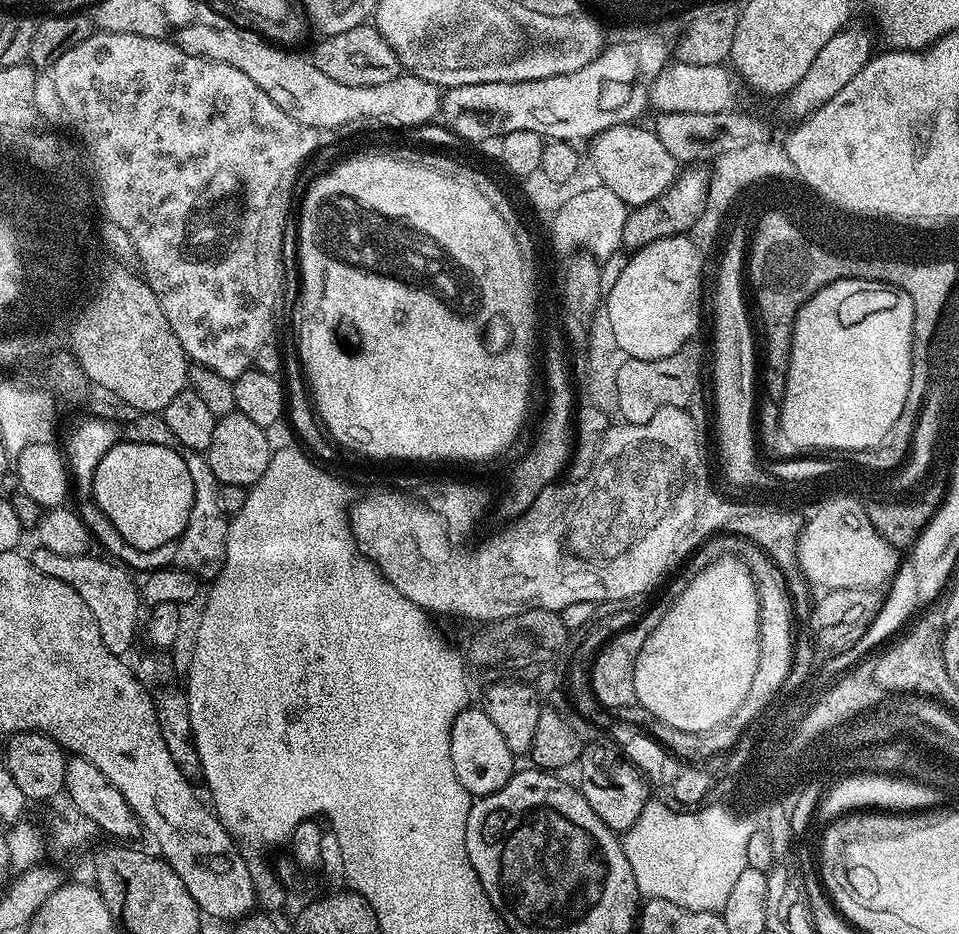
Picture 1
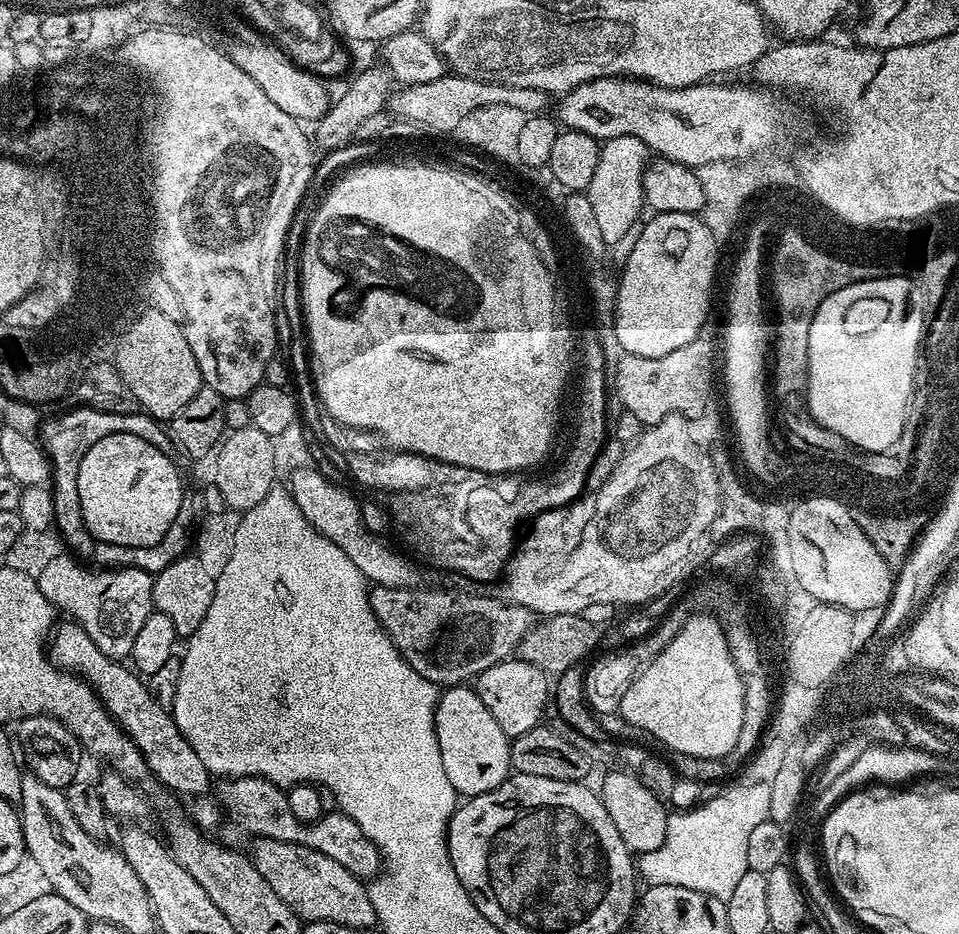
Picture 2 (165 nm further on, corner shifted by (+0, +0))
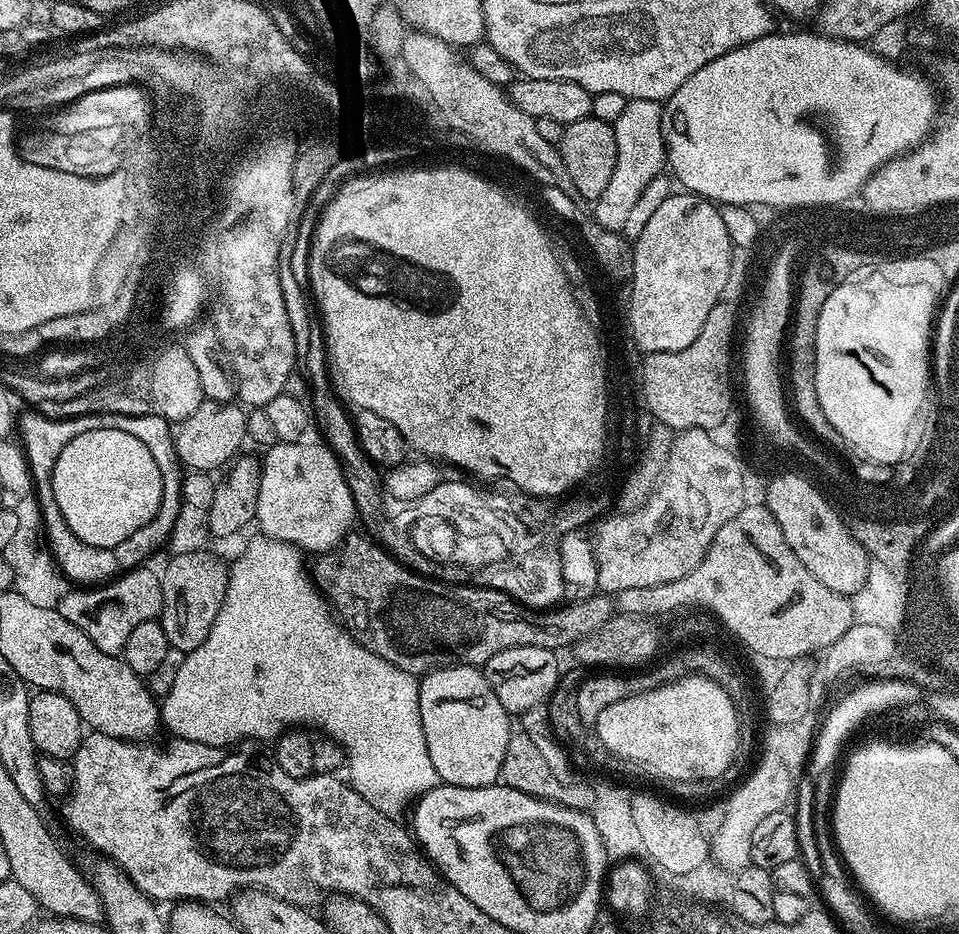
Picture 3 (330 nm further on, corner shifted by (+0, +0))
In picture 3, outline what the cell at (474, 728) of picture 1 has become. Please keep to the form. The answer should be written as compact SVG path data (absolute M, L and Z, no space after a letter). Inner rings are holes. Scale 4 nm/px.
M453 662L424 673L420 717L430 762L443 783L482 790L500 780L502 758L506 758L508 737L514 728L508 725L510 713L498 702L498 694L479 667Z

